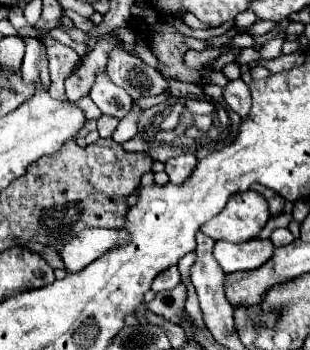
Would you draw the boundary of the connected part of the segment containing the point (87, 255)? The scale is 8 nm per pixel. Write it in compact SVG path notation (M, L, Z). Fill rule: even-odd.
M89 229L89 231L81 231L77 239L71 239L69 245L61 249L59 255L65 261L67 271L79 273L89 263L99 259L103 253L115 247L123 247L129 241L131 241L129 233L121 229Z

